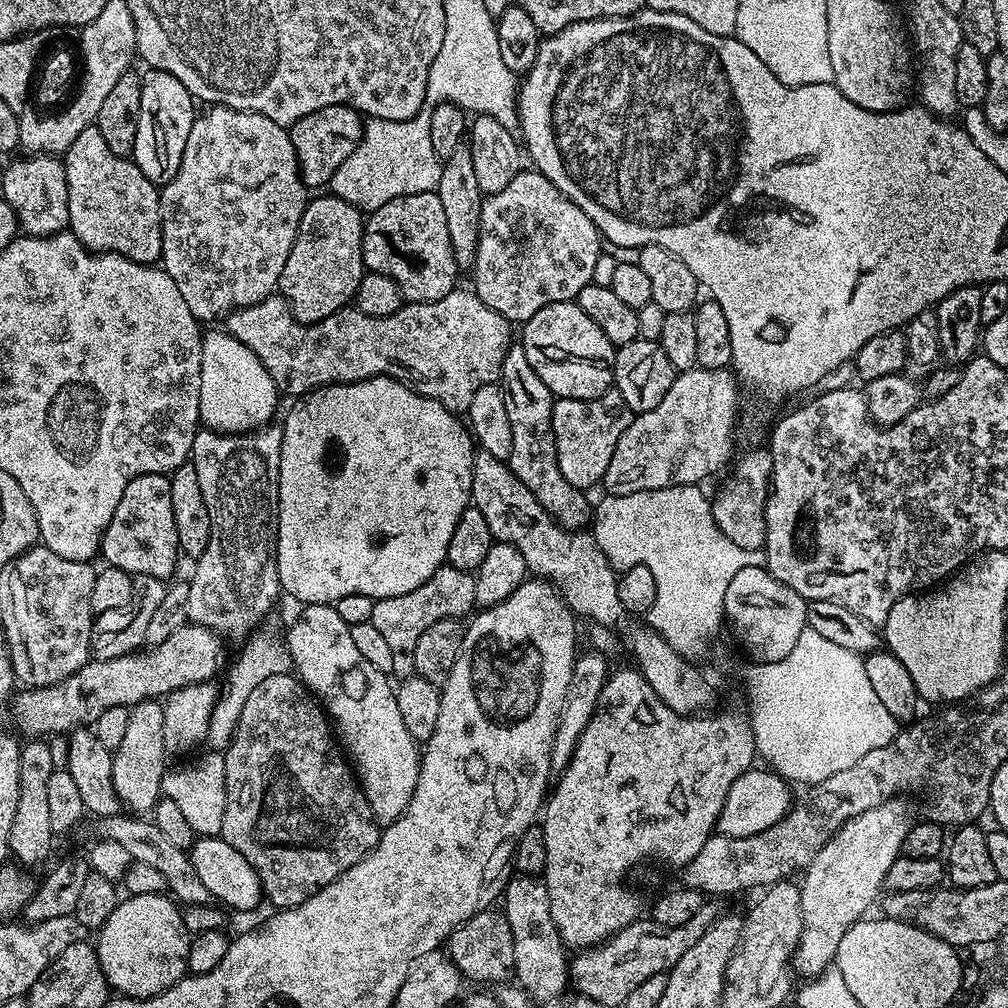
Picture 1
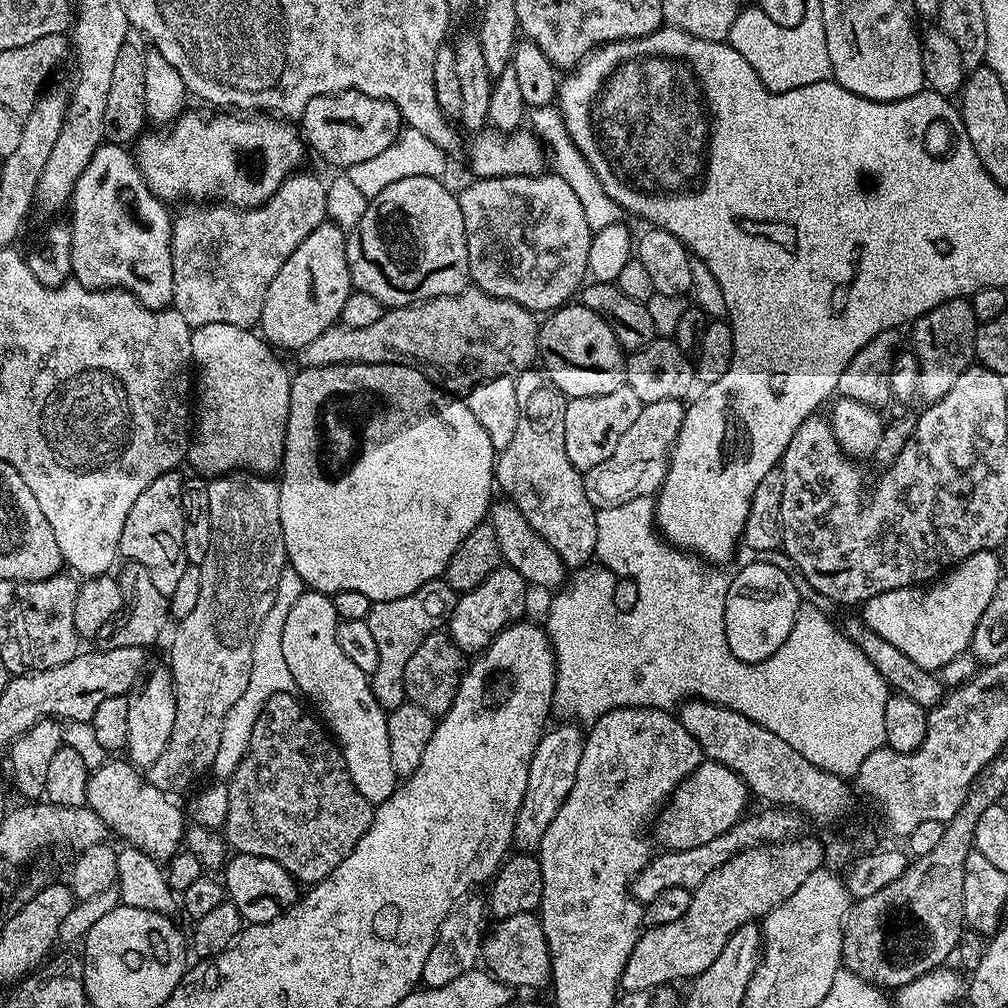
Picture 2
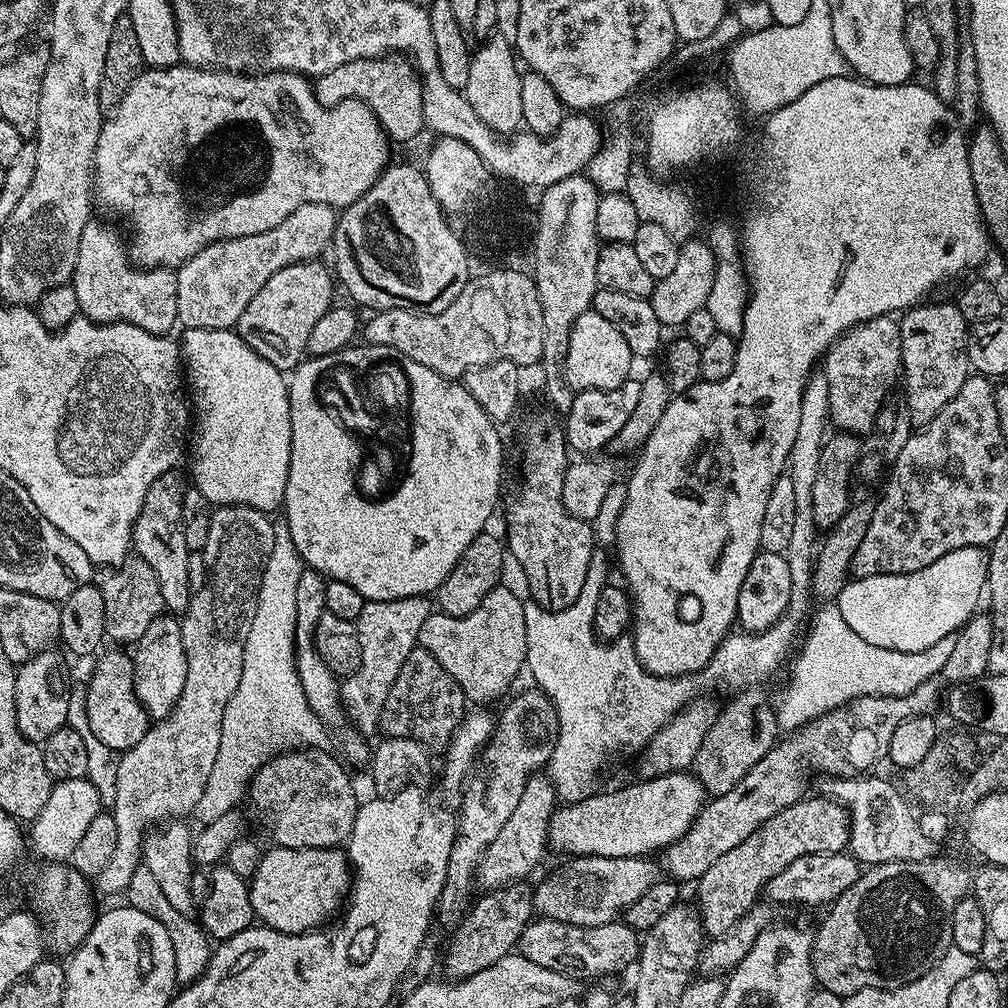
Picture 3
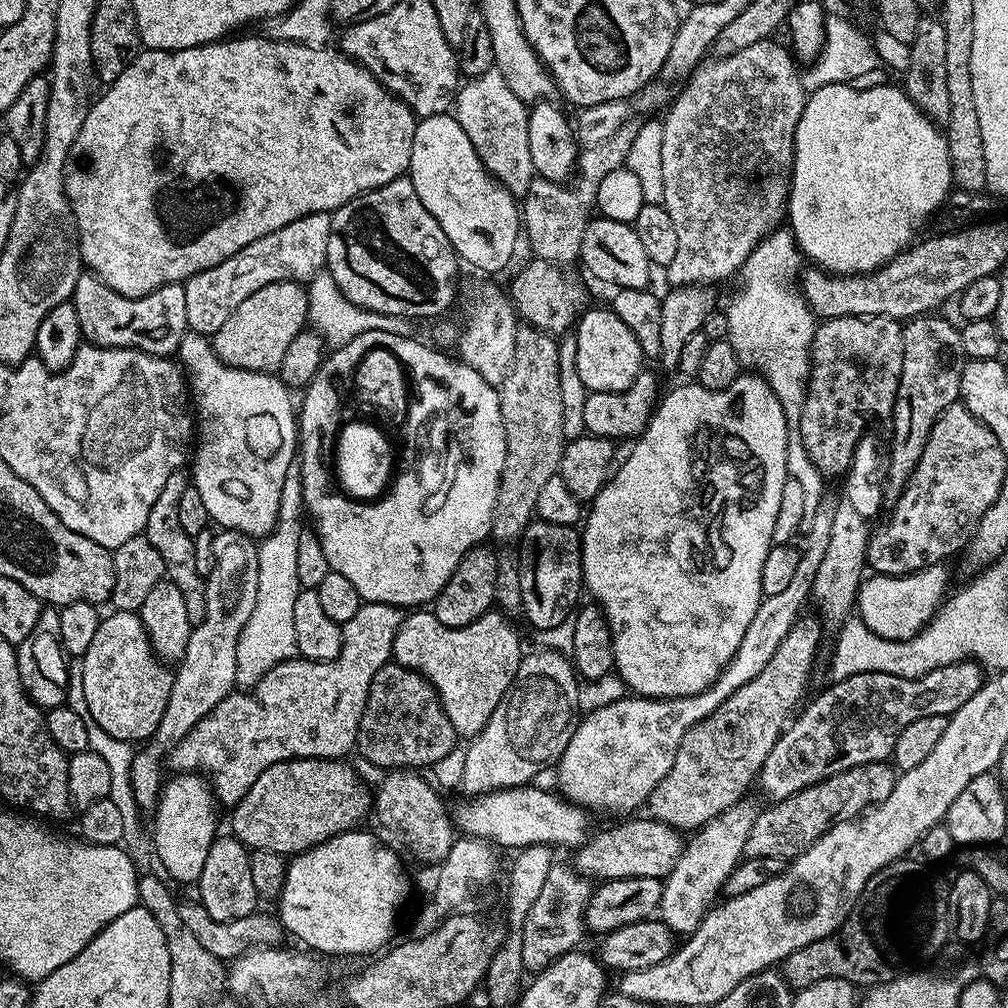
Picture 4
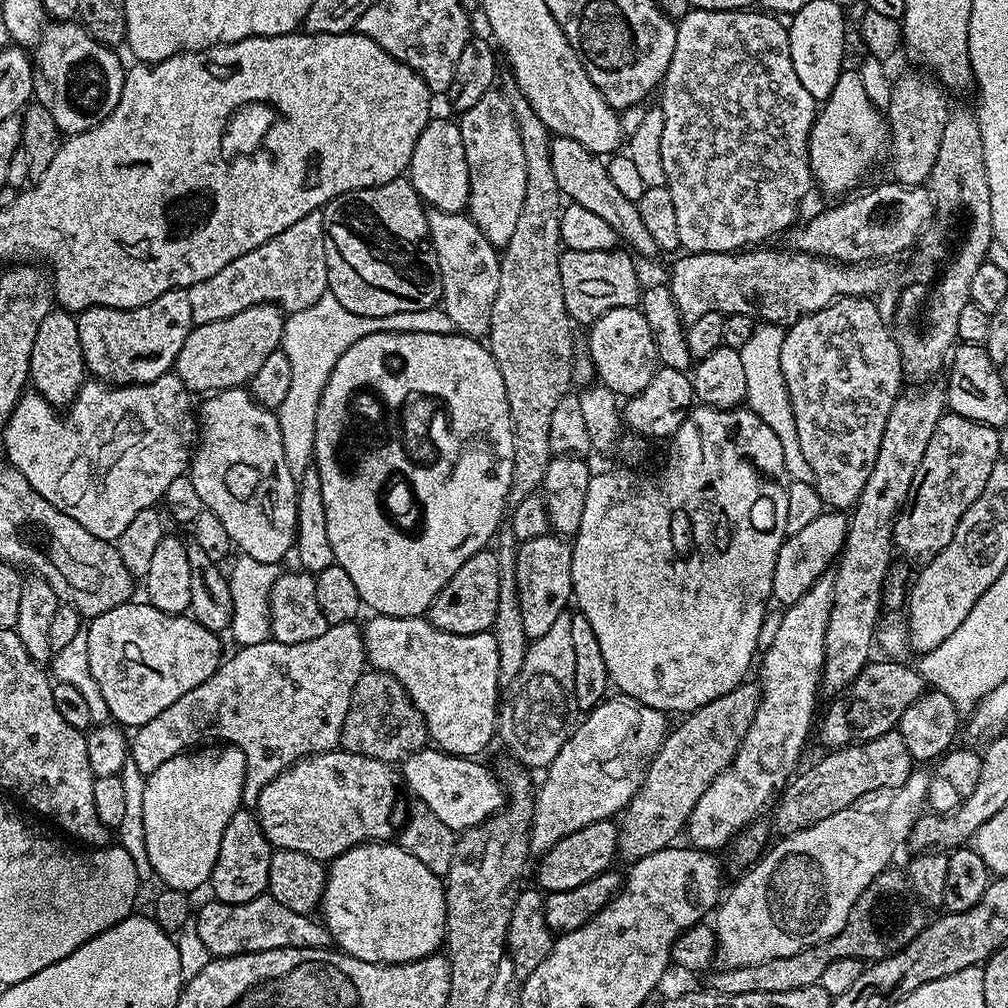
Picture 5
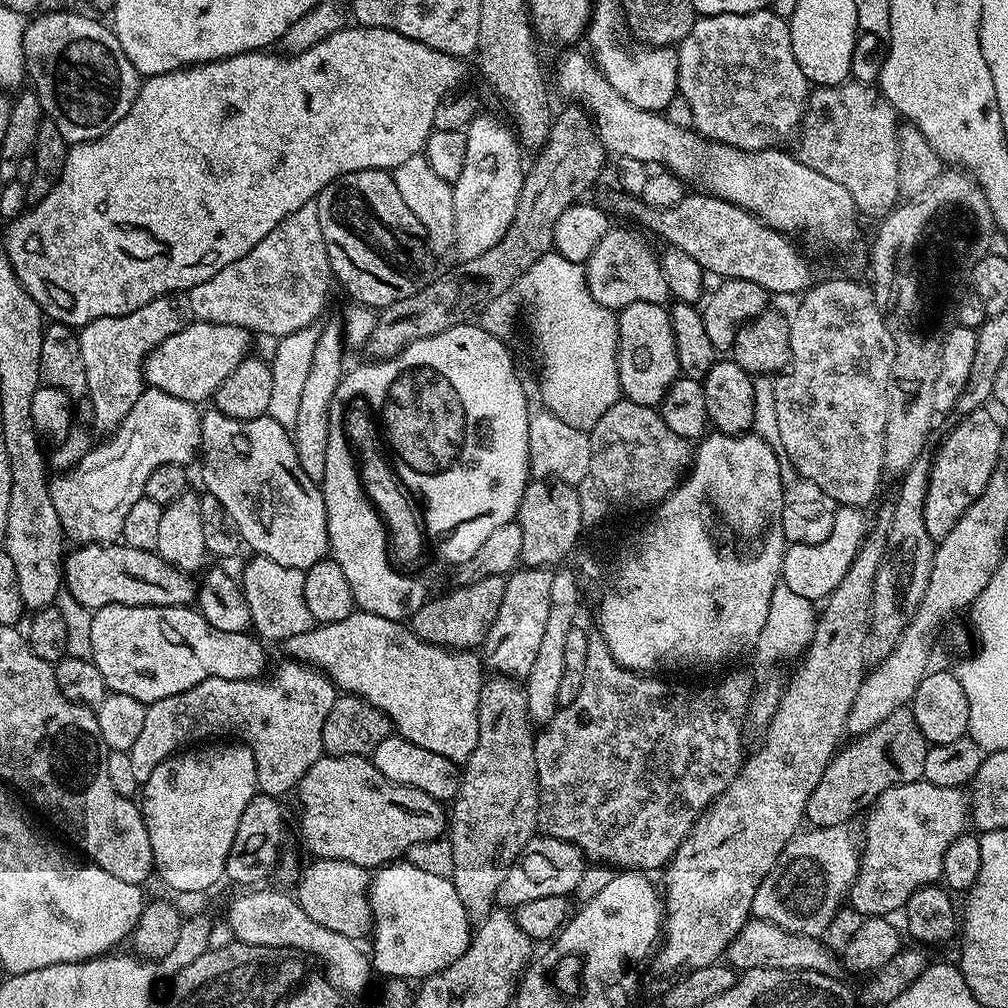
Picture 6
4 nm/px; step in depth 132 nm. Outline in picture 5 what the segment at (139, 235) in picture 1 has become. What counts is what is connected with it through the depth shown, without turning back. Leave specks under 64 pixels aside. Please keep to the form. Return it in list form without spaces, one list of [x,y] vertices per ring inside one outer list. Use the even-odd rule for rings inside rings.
[[[171,288],[171,290],[169,290],[166,294],[162,294],[158,298],[154,298],[154,302],[146,302],[146,306],[138,306],[137,308],[88,308],[87,310],[85,310],[85,312],[79,313],[79,315],[76,316],[76,321],[78,322],[78,342],[82,342],[84,344],[82,346],[82,358],[84,359],[85,369],[87,369],[87,371],[89,373],[91,373],[91,375],[93,377],[96,377],[96,378],[103,377],[103,375],[102,375],[103,372],[112,372],[112,373],[109,374],[109,376],[106,376],[106,380],[107,380],[107,383],[109,383],[109,384],[111,384],[113,386],[123,386],[123,385],[126,385],[126,384],[149,384],[150,382],[154,382],[155,380],[157,380],[157,378],[160,377],[160,376],[167,376],[167,375],[169,375],[169,373],[171,373],[173,371],[174,364],[173,364],[173,361],[170,359],[170,356],[167,356],[167,354],[164,353],[162,349],[156,348],[160,344],[160,340],[156,336],[172,336],[173,349],[179,350],[182,347],[182,345],[186,342],[186,338],[188,337],[188,335],[191,334],[191,332],[193,330],[193,327],[194,327],[194,325],[192,323],[192,315],[190,314],[190,298],[188,297],[187,291],[185,291],[185,289],[183,289],[183,288]],[[108,336],[129,336],[129,338],[132,339],[132,348],[133,348],[133,350],[136,351],[136,352],[140,352],[141,351],[140,352],[140,356],[135,356],[135,354],[132,353],[132,352],[124,352],[128,348],[128,344],[127,344],[126,341],[120,340],[120,341],[117,342],[117,344],[115,344],[115,342],[112,341],[111,338],[108,337]]]

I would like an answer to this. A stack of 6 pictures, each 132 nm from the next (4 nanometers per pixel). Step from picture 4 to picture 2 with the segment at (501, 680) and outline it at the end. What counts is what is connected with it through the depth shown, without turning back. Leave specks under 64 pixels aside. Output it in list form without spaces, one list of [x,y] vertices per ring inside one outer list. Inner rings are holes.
[[[501,566],[482,582],[482,586],[473,592],[463,593],[457,599],[456,609],[446,621],[446,631],[465,654],[479,654],[490,646],[490,642],[509,624],[517,623],[528,608],[528,591],[530,585],[518,574],[518,570]]]

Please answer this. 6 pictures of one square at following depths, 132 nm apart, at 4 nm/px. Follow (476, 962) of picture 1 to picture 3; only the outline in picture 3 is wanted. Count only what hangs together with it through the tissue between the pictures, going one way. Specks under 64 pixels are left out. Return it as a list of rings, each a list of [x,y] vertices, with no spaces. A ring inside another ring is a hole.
[[[533,918],[522,930],[518,945],[519,955],[524,956],[537,966],[546,966],[546,970],[558,970],[558,974],[573,976],[585,982],[592,982],[595,976],[610,976],[623,968],[631,969],[640,959],[641,933],[626,922],[613,922],[602,926],[574,926],[557,920]]]

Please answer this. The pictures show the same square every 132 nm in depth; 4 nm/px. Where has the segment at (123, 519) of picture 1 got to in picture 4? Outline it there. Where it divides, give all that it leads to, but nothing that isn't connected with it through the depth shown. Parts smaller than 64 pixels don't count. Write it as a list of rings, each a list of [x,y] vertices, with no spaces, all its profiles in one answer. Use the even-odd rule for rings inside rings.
[[[184,468],[174,470],[174,474],[166,478],[158,499],[154,501],[154,506],[150,506],[150,518],[146,518],[143,535],[148,537],[150,546],[154,546],[158,554],[162,554],[167,579],[172,580],[174,586],[178,586],[178,590],[182,590],[182,598],[186,602],[186,614],[195,626],[198,622],[202,622],[206,614],[206,590],[204,589],[206,578],[198,574],[198,566],[194,562],[194,537],[186,534],[186,530],[182,530],[178,519],[178,502],[182,499],[182,493],[189,487],[190,476]]]

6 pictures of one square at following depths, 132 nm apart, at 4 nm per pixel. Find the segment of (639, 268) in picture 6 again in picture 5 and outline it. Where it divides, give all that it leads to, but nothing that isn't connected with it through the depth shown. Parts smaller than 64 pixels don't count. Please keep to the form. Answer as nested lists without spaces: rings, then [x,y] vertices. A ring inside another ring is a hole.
[[[567,250],[560,253],[560,277],[562,278],[562,298],[566,302],[566,310],[572,315],[573,321],[577,325],[591,325],[593,320],[597,320],[606,310],[618,310],[619,308],[634,308],[640,303],[640,293],[642,283],[640,276],[636,273],[637,261],[633,259],[627,251],[613,250]]]

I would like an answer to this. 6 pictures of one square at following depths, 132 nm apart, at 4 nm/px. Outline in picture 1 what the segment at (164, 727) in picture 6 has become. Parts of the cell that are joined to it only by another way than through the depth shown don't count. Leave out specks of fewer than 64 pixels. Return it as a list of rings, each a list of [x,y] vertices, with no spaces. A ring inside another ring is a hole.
[[[445,562],[441,568],[434,570],[434,574],[430,574],[430,578],[426,578],[426,582],[422,582],[422,586],[418,586],[418,590],[410,590],[410,594],[398,594],[394,598],[382,598],[373,603],[370,622],[388,643],[394,662],[391,675],[396,676],[397,681],[405,680],[415,673],[414,646],[418,646],[418,637],[422,635],[422,630],[426,630],[426,626],[434,626],[434,622],[443,620],[460,620],[477,607],[475,585],[476,577],[473,573],[451,568]]]

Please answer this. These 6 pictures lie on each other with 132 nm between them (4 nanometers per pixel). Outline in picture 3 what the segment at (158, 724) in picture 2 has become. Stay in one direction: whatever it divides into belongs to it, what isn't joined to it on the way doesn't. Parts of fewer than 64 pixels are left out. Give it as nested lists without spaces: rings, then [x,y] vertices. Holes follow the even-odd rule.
[[[161,614],[154,622],[150,622],[150,630],[146,630],[146,634],[142,634],[142,638],[136,641],[131,658],[134,690],[138,694],[138,702],[142,702],[149,721],[166,719],[182,694],[182,686],[186,686],[186,646],[182,646],[180,620],[172,614]]]

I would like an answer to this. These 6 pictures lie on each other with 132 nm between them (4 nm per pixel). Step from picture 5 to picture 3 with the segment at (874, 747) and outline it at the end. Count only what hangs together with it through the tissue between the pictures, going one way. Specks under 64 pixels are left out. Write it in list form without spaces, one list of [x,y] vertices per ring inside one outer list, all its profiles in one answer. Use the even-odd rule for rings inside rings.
[[[823,794],[809,795],[794,806],[774,814],[770,822],[758,826],[742,846],[734,846],[727,854],[722,854],[706,874],[698,881],[696,896],[700,899],[698,911],[705,933],[712,938],[720,938],[731,933],[740,919],[752,911],[756,900],[761,898],[770,878],[786,870],[790,862],[803,856],[843,852],[849,847],[851,819],[847,808],[836,800],[830,800]]]

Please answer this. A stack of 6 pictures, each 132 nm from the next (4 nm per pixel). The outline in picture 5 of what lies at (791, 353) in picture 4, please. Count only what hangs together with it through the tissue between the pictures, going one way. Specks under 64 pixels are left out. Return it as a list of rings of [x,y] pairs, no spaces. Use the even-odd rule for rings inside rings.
[[[757,323],[753,327],[746,346],[738,351],[742,358],[742,367],[746,374],[746,407],[758,414],[782,442],[782,458],[787,475],[792,478],[810,477],[810,466],[806,466],[806,457],[802,455],[802,446],[798,446],[798,426],[794,426],[794,408],[790,406],[790,396],[786,390],[786,378],[782,378],[782,342],[785,329],[779,324]]]

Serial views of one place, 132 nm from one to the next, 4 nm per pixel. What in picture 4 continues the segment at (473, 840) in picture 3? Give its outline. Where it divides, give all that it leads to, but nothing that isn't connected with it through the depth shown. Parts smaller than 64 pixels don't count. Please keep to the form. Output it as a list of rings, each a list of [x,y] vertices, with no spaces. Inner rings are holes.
[[[539,650],[523,657],[508,693],[498,702],[490,722],[467,741],[460,784],[468,794],[532,784],[534,774],[559,761],[581,715],[581,681],[571,659],[555,650]]]

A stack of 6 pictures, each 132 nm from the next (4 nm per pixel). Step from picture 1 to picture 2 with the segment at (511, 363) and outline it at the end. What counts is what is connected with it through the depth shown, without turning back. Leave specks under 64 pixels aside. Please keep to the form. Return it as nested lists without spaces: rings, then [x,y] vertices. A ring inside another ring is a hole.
[[[539,367],[525,368],[515,373],[518,390],[518,427],[514,430],[514,439],[496,457],[495,487],[500,488],[505,497],[530,522],[535,532],[546,540],[549,546],[562,558],[565,569],[577,570],[593,563],[595,542],[597,541],[597,508],[586,498],[586,486],[581,472],[577,470],[570,458],[566,458],[566,397],[557,388],[552,387],[551,380]]]

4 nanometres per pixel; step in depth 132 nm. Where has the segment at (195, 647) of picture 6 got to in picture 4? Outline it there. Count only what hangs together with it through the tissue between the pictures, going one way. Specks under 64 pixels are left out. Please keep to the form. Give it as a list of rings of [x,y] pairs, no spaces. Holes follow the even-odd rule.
[[[113,611],[111,615],[101,619],[94,639],[90,641],[90,650],[86,650],[78,664],[82,670],[82,691],[86,694],[86,707],[90,709],[90,720],[98,722],[98,726],[102,726],[110,738],[148,742],[155,737],[158,722],[162,722],[162,714],[166,714],[166,702],[170,698],[174,672],[152,649],[152,643],[148,641],[144,624],[137,613]]]

